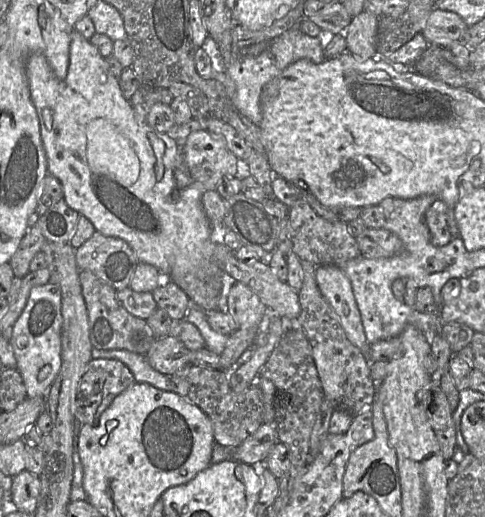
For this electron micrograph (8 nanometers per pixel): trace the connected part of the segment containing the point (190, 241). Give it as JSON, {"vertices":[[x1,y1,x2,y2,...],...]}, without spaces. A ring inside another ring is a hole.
{"vertices":[[74,29,70,43,68,72,65,79,61,80,56,77,46,57,40,53,32,54,27,58,25,72,29,83,31,99,40,123,42,142,47,157,48,172,60,181,63,188,63,200,67,205,80,215,85,216,93,224,95,230,104,236,120,238,126,241,139,262,154,266,161,274,169,276,170,272,187,273,193,275,208,286,222,286,221,297,219,298,219,310,228,312,227,298,230,287,235,281,220,268,214,258,216,242,223,242,226,228,213,229,202,205,202,195,204,192,194,187,193,183,182,189,177,187,174,171,179,163,183,162,181,148,167,133,159,132,149,124,139,123,136,120,132,105,123,96,118,78,110,72,106,59,101,56,96,46]]}

